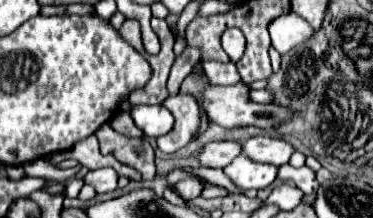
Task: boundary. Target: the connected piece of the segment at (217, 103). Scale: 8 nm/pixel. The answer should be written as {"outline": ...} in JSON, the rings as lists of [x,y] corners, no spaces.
{"outline":[[[192,72],[180,86],[180,94],[190,94],[196,98],[200,110],[206,112],[206,116],[224,126],[224,128],[234,128],[234,126],[258,126],[258,128],[272,128],[284,120],[288,120],[292,114],[286,108],[274,106],[274,104],[256,104],[250,100],[248,96],[250,88],[246,84],[234,84],[234,86],[214,86],[208,82],[206,74],[200,72]]]}

